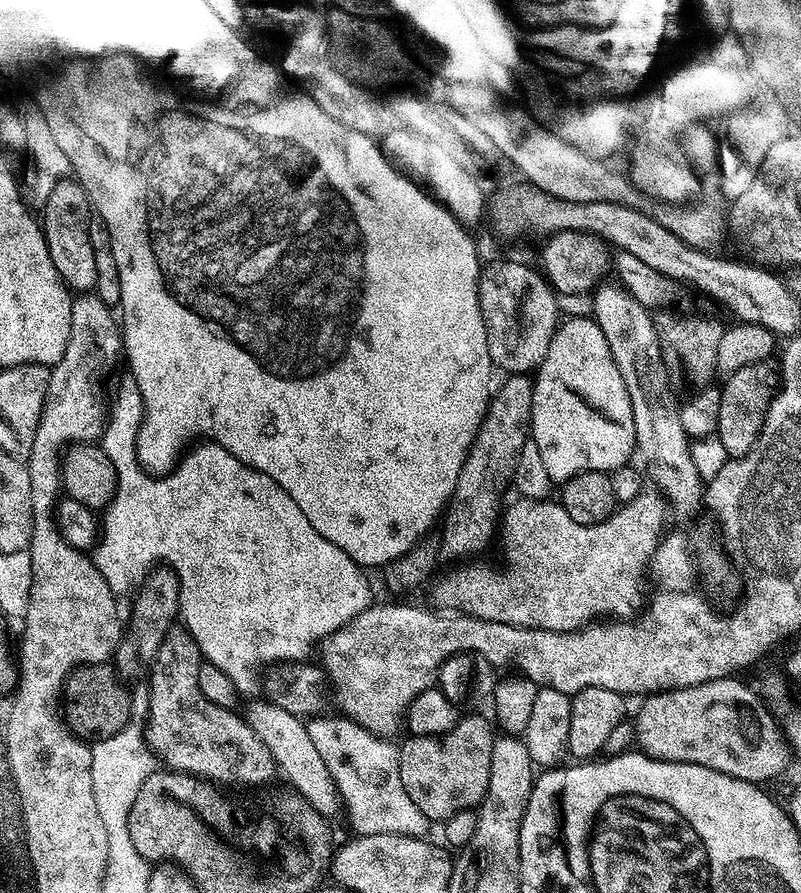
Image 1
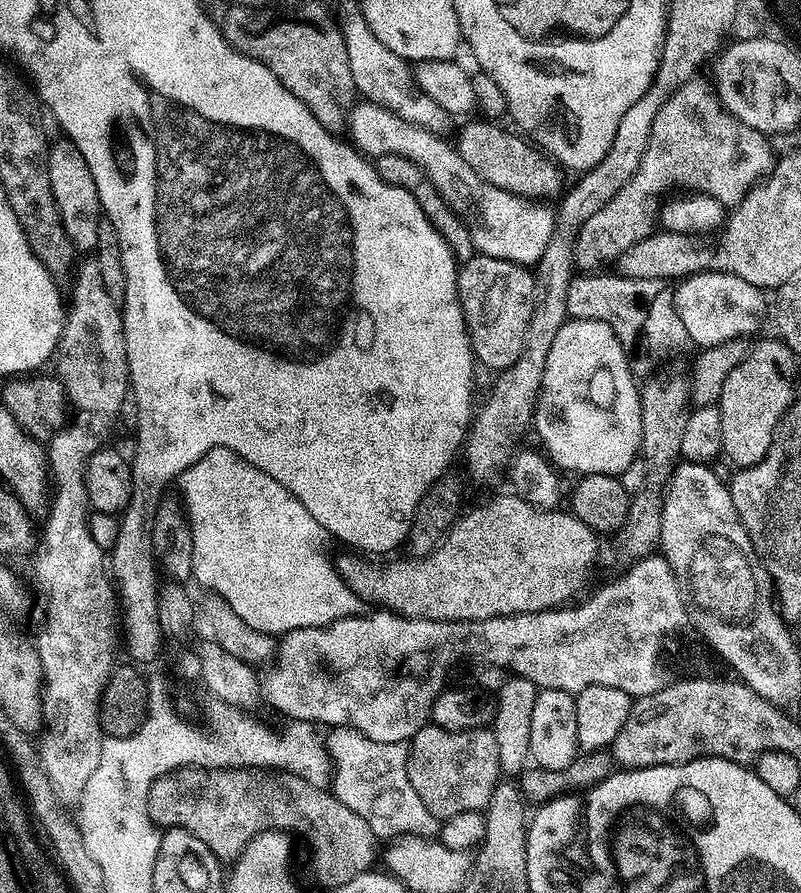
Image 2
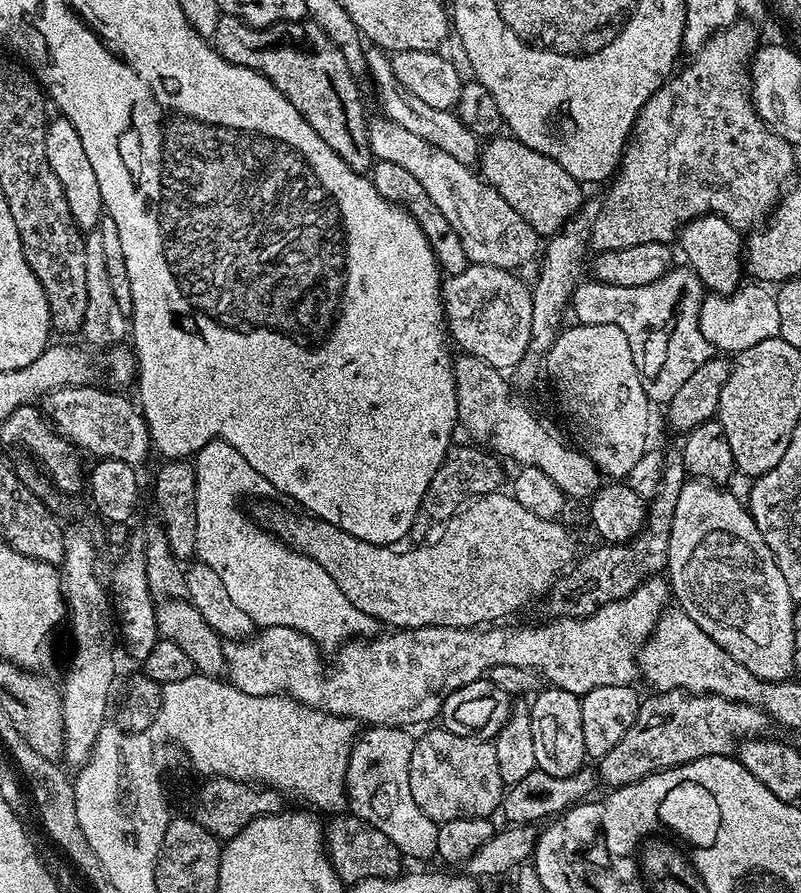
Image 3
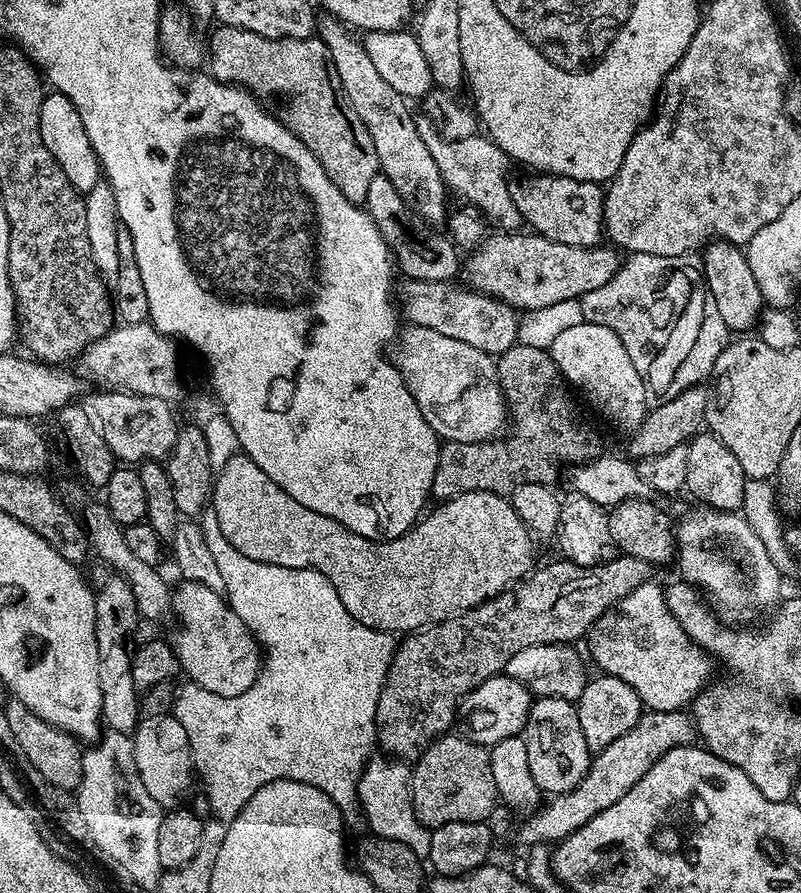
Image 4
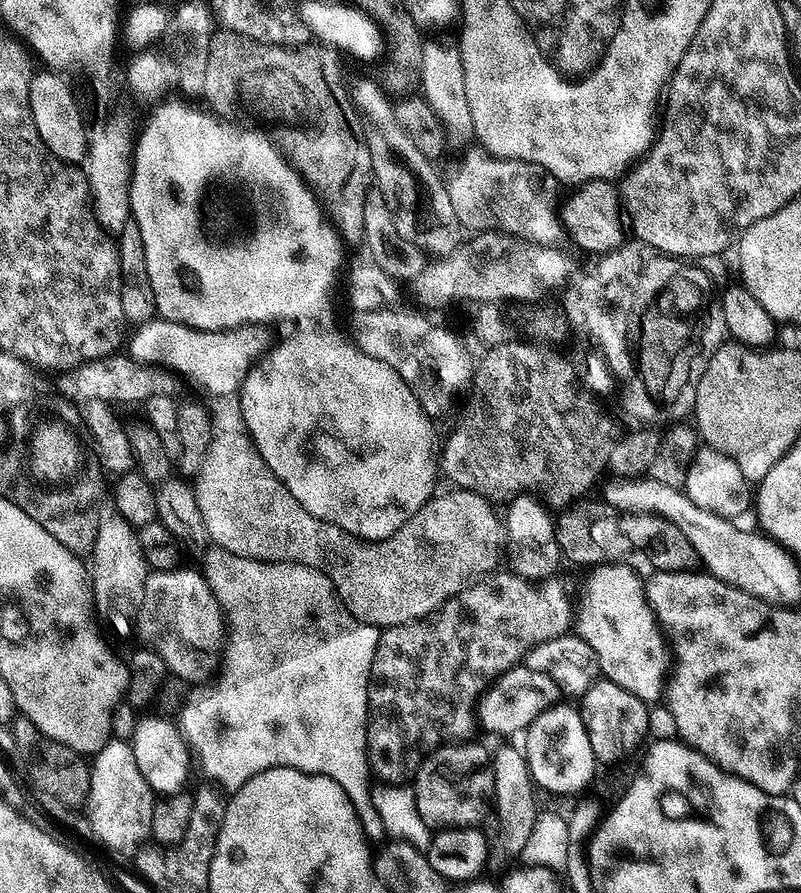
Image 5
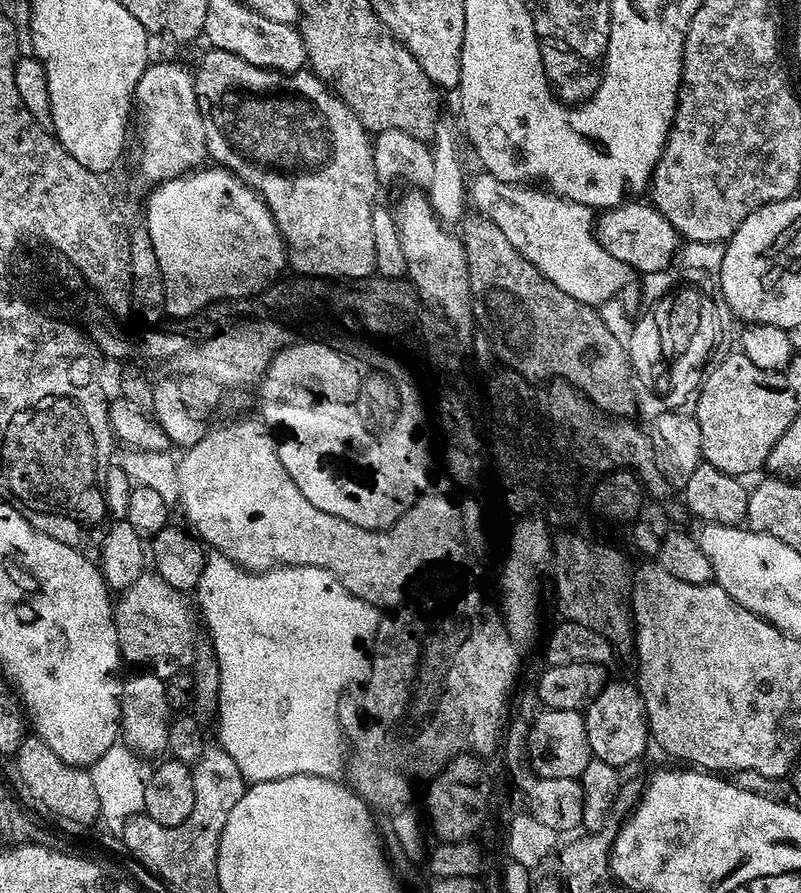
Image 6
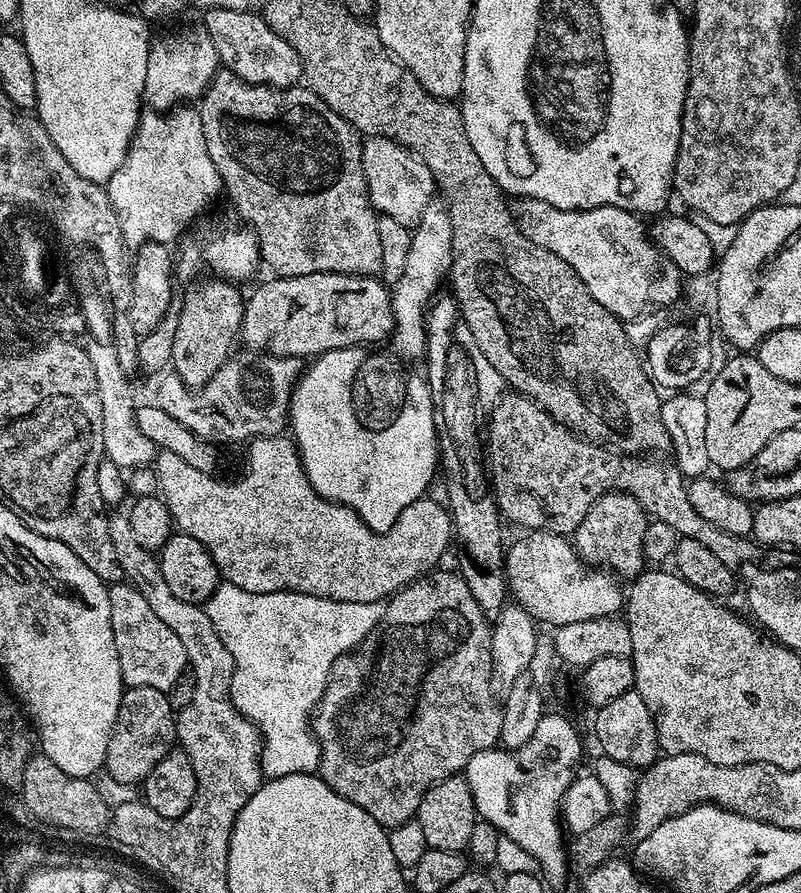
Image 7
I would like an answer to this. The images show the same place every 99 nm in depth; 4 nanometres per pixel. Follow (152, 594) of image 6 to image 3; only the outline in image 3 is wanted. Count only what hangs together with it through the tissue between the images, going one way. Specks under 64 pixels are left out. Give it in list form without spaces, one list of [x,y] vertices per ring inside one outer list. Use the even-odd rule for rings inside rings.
[[[607,603],[592,615],[557,617],[549,621],[538,626],[508,629],[500,628],[504,626],[477,626],[384,630],[371,638],[353,638],[339,645],[337,652],[340,653],[329,664],[324,664],[325,653],[320,645],[306,634],[278,626],[257,631],[251,638],[225,643],[224,666],[226,676],[232,679],[231,687],[237,692],[248,696],[287,694],[307,708],[318,708],[331,716],[343,716],[364,726],[394,728],[427,725],[435,721],[447,693],[481,679],[496,664],[533,670],[545,681],[547,679],[549,685],[579,696],[600,686],[633,685],[636,682],[639,677],[639,649],[632,648],[632,644],[636,644],[636,636],[628,636],[628,628],[624,628],[620,603]]]

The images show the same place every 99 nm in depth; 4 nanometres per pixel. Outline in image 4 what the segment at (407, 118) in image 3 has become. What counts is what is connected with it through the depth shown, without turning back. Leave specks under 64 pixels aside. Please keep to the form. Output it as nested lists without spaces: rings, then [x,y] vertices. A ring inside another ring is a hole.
[[[427,114],[416,120],[416,130],[422,142],[426,142],[426,150],[438,162],[438,170],[442,174],[447,191],[457,192],[465,205],[471,206],[480,213],[485,221],[497,224],[500,230],[516,230],[522,221],[510,194],[510,175],[508,155],[487,135],[477,134],[458,141],[446,141],[440,136],[439,130],[432,124]]]

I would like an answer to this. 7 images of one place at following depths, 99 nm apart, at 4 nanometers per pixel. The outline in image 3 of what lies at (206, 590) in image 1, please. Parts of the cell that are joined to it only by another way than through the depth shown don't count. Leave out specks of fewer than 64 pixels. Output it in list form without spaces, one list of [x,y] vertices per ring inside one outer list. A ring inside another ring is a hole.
[[[210,440],[202,450],[199,457],[200,464],[195,465],[196,469],[196,550],[195,559],[201,564],[210,566],[218,578],[222,578],[222,586],[238,606],[238,610],[246,610],[250,614],[253,625],[261,629],[277,628],[286,626],[306,634],[312,641],[320,645],[321,649],[328,650],[328,647],[339,646],[353,638],[371,638],[377,635],[378,622],[370,618],[370,614],[362,614],[342,590],[328,579],[326,570],[318,566],[310,558],[302,553],[296,552],[288,547],[282,540],[277,540],[271,532],[260,528],[239,508],[240,499],[243,496],[264,496],[269,495],[270,489],[266,478],[234,450],[225,440]],[[300,580],[321,580],[321,584],[300,584]]]

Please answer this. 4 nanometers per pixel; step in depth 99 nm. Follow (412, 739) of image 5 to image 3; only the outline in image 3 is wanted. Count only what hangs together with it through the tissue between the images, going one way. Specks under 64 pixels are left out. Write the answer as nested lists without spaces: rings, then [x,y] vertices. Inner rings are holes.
[[[679,451],[672,452],[662,464],[660,485],[651,500],[647,501],[644,527],[627,544],[601,543],[589,556],[581,555],[557,579],[550,589],[553,617],[582,617],[594,614],[607,603],[618,602],[634,592],[652,577],[659,577],[668,567],[670,526],[674,522],[674,506],[686,479],[684,461]]]

